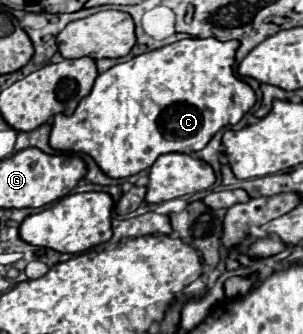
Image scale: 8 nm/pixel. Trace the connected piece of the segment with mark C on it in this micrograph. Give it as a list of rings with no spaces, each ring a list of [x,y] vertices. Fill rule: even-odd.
[[[185,38],[185,40],[179,40],[179,42],[173,42],[169,46],[163,46],[159,50],[153,50],[153,52],[145,52],[141,56],[135,56],[127,62],[121,62],[113,68],[109,68],[107,72],[99,74],[95,84],[93,84],[93,90],[89,92],[89,96],[85,96],[77,110],[71,114],[71,116],[65,116],[65,114],[57,114],[55,120],[53,120],[53,128],[51,128],[51,138],[49,138],[49,146],[57,152],[77,152],[77,154],[89,154],[97,166],[109,176],[109,178],[127,178],[127,176],[133,176],[141,170],[147,170],[151,168],[151,164],[163,156],[163,154],[169,154],[169,152],[181,152],[181,154],[193,154],[193,152],[199,152],[207,146],[207,142],[225,126],[233,126],[237,124],[255,104],[255,92],[251,90],[251,86],[247,82],[243,82],[237,74],[235,74],[235,50],[237,50],[237,40],[229,40],[229,42],[221,42],[221,40],[215,40],[215,38]]]

